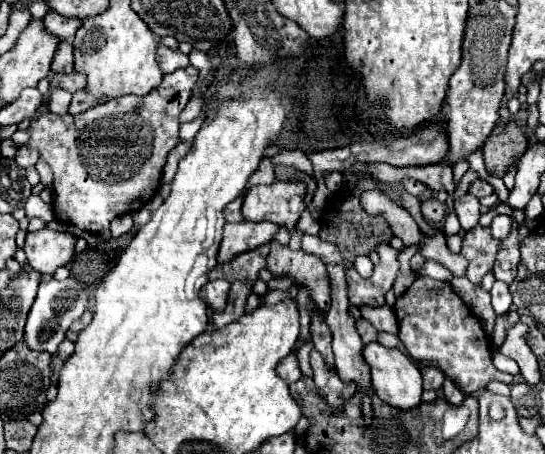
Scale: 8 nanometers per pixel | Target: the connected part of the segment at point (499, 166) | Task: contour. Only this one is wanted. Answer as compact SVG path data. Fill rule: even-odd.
M509 122L505 128L497 124L497 128L491 132L491 138L487 138L483 146L483 158L489 174L501 178L505 174L505 168L525 150L527 150L525 132L515 122Z

